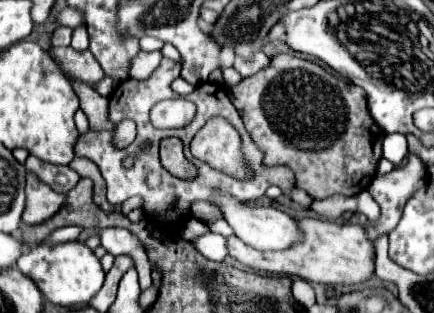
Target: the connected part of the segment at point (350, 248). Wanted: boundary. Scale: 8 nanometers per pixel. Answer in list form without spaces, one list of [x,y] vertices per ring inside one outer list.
[[[306,217],[300,219],[300,229],[304,231],[304,243],[288,249],[288,251],[258,251],[254,247],[244,245],[240,239],[230,237],[228,239],[228,253],[230,257],[242,261],[248,267],[254,267],[264,273],[276,273],[276,275],[290,275],[300,277],[310,283],[324,283],[324,285],[360,285],[374,279],[374,261],[376,261],[376,249],[372,241],[368,239],[362,225],[352,223],[332,223],[324,219]]]

